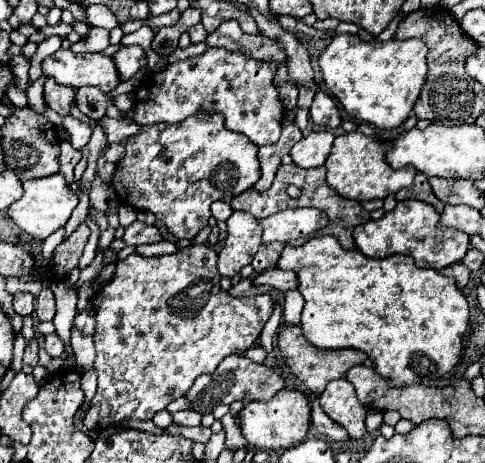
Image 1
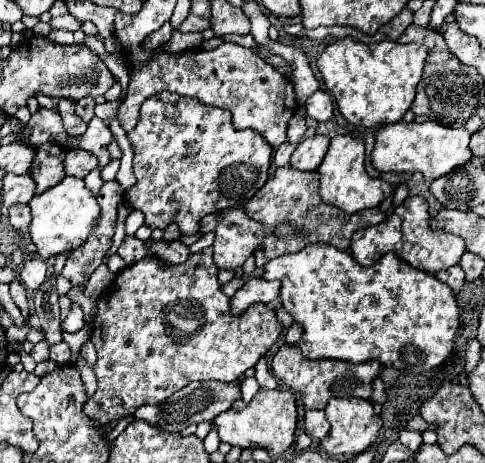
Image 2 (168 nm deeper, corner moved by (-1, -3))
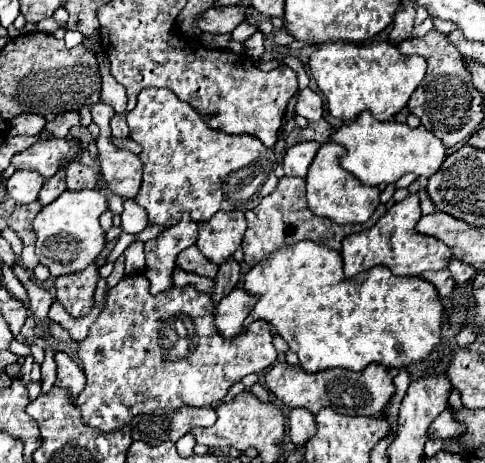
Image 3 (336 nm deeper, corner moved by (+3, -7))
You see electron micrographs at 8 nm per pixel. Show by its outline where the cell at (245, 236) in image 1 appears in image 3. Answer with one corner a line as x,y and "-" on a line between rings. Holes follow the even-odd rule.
216,212
208,222
200,224
196,246
214,264
224,264
240,246
246,232
242,212

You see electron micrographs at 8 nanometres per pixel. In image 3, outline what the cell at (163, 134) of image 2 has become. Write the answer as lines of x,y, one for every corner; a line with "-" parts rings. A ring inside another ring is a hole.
166,88
142,90
136,108
128,114
128,126
130,138
142,146
138,158
142,160
144,176
136,194
136,202
148,212
148,224
170,228
182,218
184,212
190,214
192,222
210,220
210,216
214,216
218,210
248,212
256,208
260,198
270,194
278,182
278,176
274,174
278,162
272,148
264,148
264,144
260,144
260,140
250,134
226,134
222,130
212,130
200,112
178,100
176,94

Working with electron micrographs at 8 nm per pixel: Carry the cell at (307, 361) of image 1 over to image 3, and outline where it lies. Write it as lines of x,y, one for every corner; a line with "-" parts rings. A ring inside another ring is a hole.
278,362
266,374
266,386
274,392
286,406
290,408
308,408
312,414
318,414
322,408
330,406
340,414
352,416
378,416
386,414
386,406
390,396
394,394
394,384
388,370
380,364
368,364
368,368
360,372
330,368
324,372
304,372
300,364

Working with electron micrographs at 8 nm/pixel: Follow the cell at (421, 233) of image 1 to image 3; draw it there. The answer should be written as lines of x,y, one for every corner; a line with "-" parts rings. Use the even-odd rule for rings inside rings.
410,194
402,202
396,202
370,230
364,230
360,234
350,234
348,238
344,238
342,242
344,274
350,278
378,264
390,268
396,276
420,276
426,270
444,270
452,260
452,252
440,240
418,234
414,230
418,220
420,220
418,196

